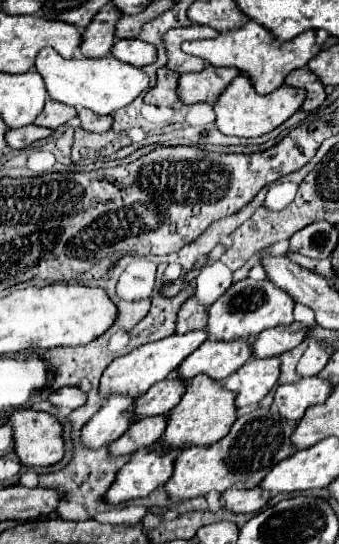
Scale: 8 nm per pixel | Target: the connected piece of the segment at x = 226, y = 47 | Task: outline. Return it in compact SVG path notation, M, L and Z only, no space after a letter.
M249 21L245 27L237 31L225 31L217 39L205 39L205 41L185 41L181 49L189 55L201 57L209 61L215 67L237 67L239 71L247 73L251 77L251 83L255 91L261 95L275 91L283 85L283 79L299 67L305 67L311 57L315 57L321 51L321 45L317 45L317 31L305 31L303 35L297 35L295 39L287 43L279 43L271 31L259 27L259 23Z

